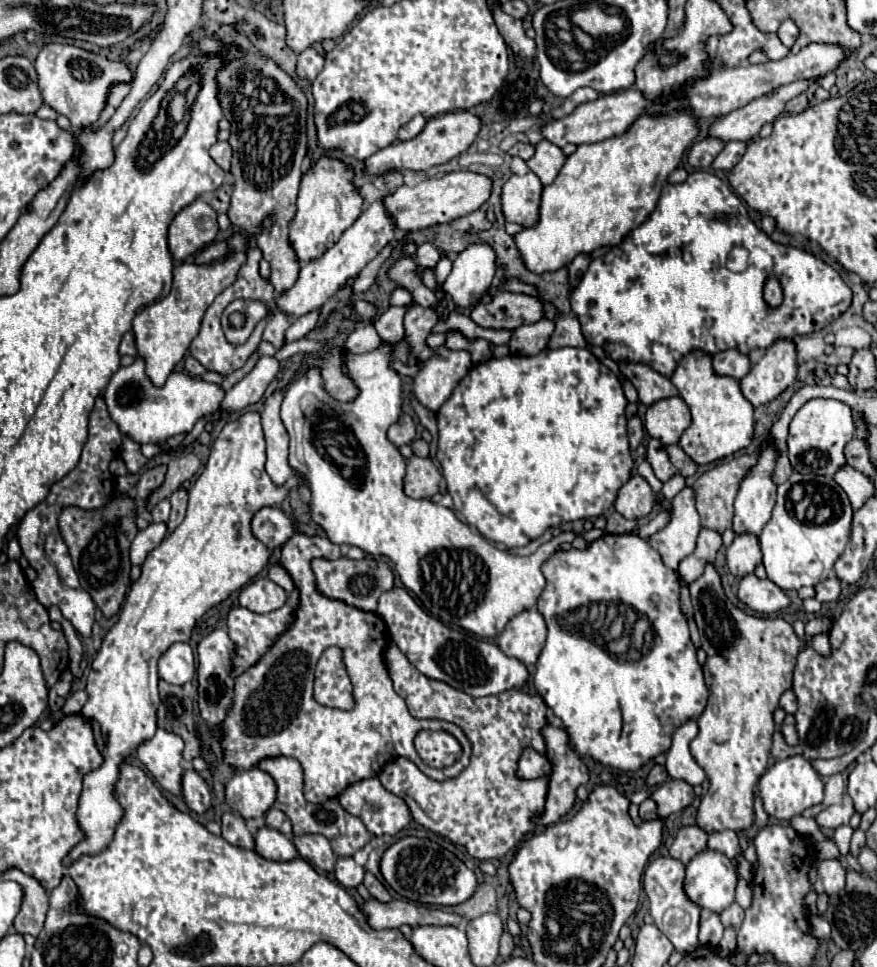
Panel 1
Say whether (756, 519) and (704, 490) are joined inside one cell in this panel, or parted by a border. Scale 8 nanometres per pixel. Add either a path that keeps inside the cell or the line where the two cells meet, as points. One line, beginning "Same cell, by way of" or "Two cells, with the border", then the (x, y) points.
Two cells, with the border (732, 528), (734, 501), (737, 492), (745, 476), (749, 475), (751, 468), (759, 461), (759, 456), (762, 452), (760, 448)

